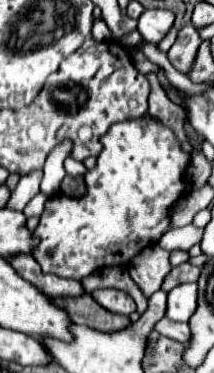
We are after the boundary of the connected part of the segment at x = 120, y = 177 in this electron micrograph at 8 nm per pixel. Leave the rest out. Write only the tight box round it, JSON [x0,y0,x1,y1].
[34,116,190,280]

